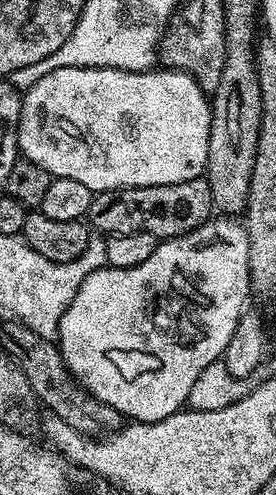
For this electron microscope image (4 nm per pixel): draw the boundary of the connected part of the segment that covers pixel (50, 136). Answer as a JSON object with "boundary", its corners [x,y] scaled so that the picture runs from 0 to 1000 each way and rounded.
{"boundary":[[[221,135],[98,176],[65,246],[65,301],[76,319],[145,333],[192,360],[261,358],[344,390],[736,360],[768,208],[732,170],[674,145]]]}

